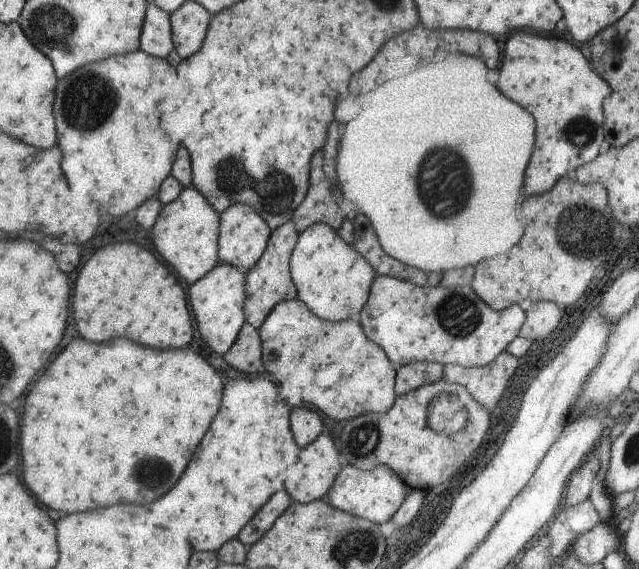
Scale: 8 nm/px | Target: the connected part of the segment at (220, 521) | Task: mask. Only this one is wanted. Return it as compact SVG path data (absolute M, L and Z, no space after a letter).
M234 379L226 383L226 397L222 397L222 413L218 413L218 421L214 421L214 429L206 433L206 441L198 445L198 453L194 453L194 461L190 461L190 469L182 473L176 489L172 489L160 501L154 501L154 517L172 531L184 531L190 541L194 541L194 551L218 551L220 545L238 537L250 523L262 505L276 491L290 487L290 477L294 477L294 469L298 461L302 461L302 447L298 447L292 439L292 431L288 425L288 403L280 399L278 385L264 379Z

